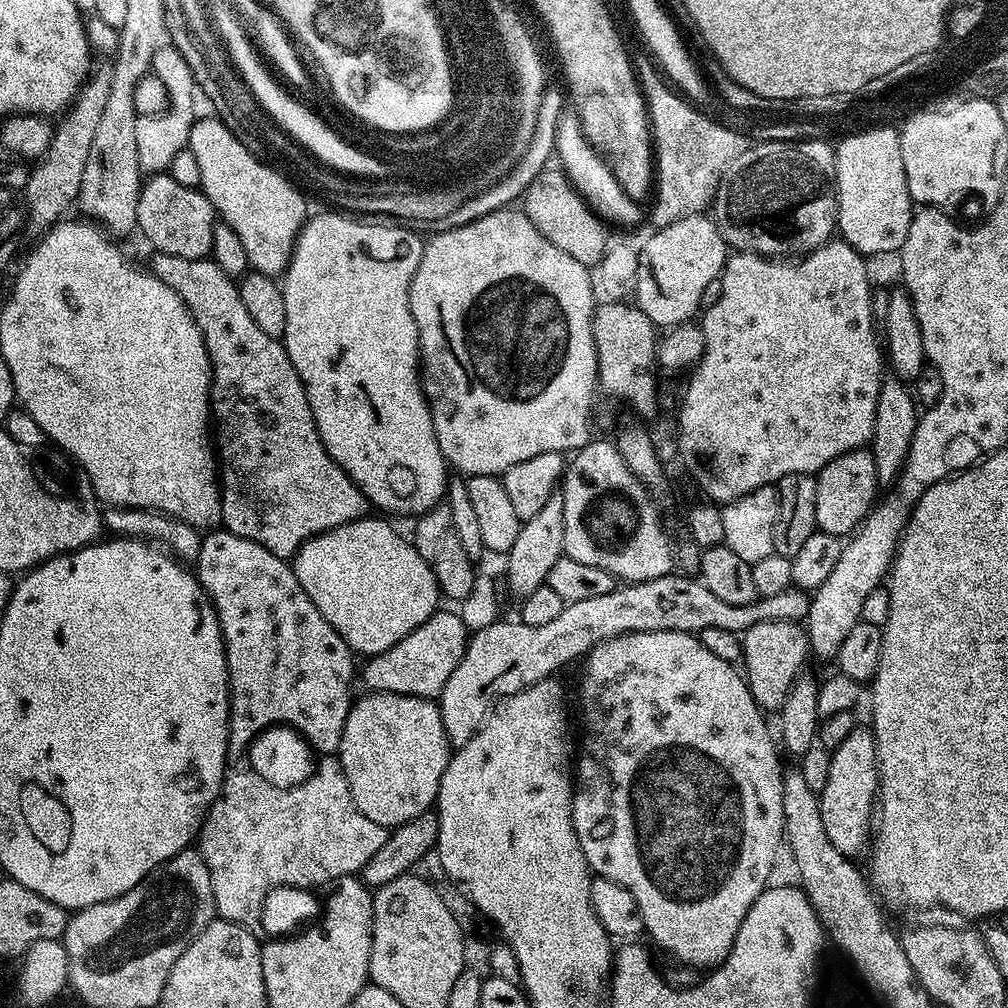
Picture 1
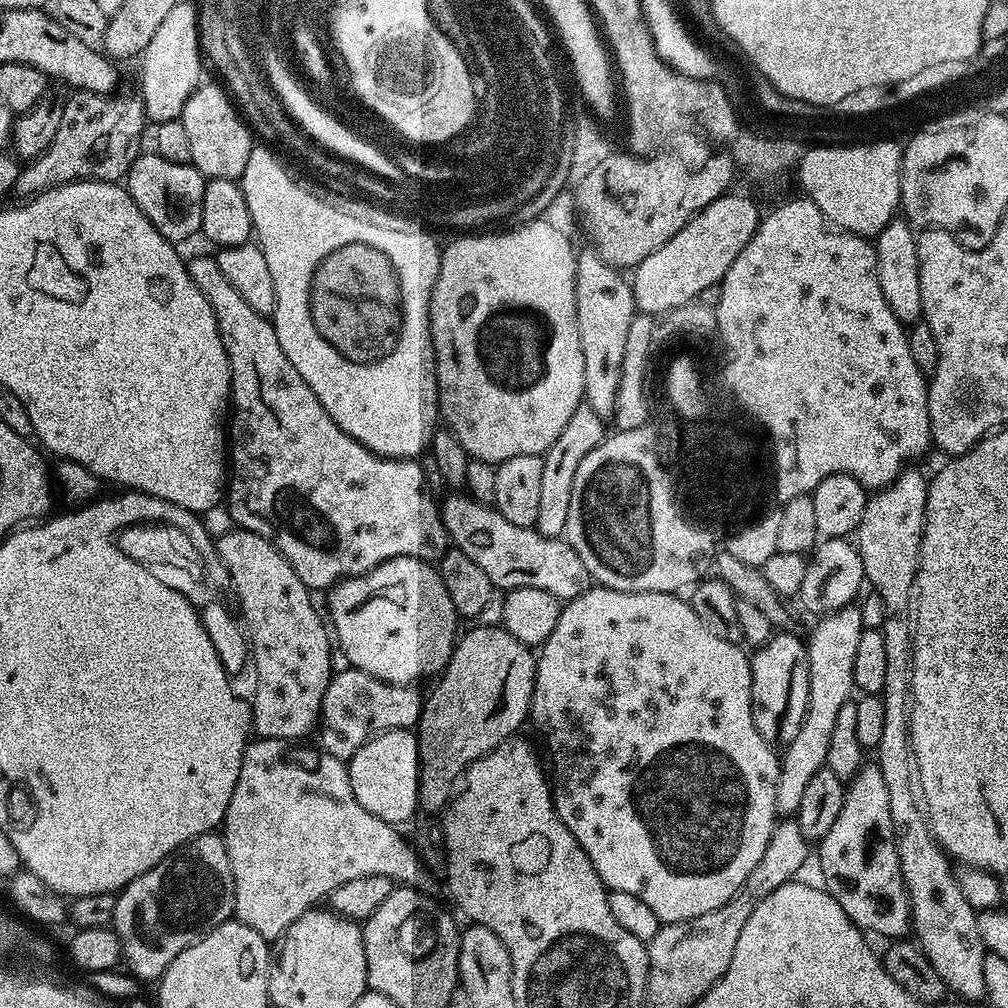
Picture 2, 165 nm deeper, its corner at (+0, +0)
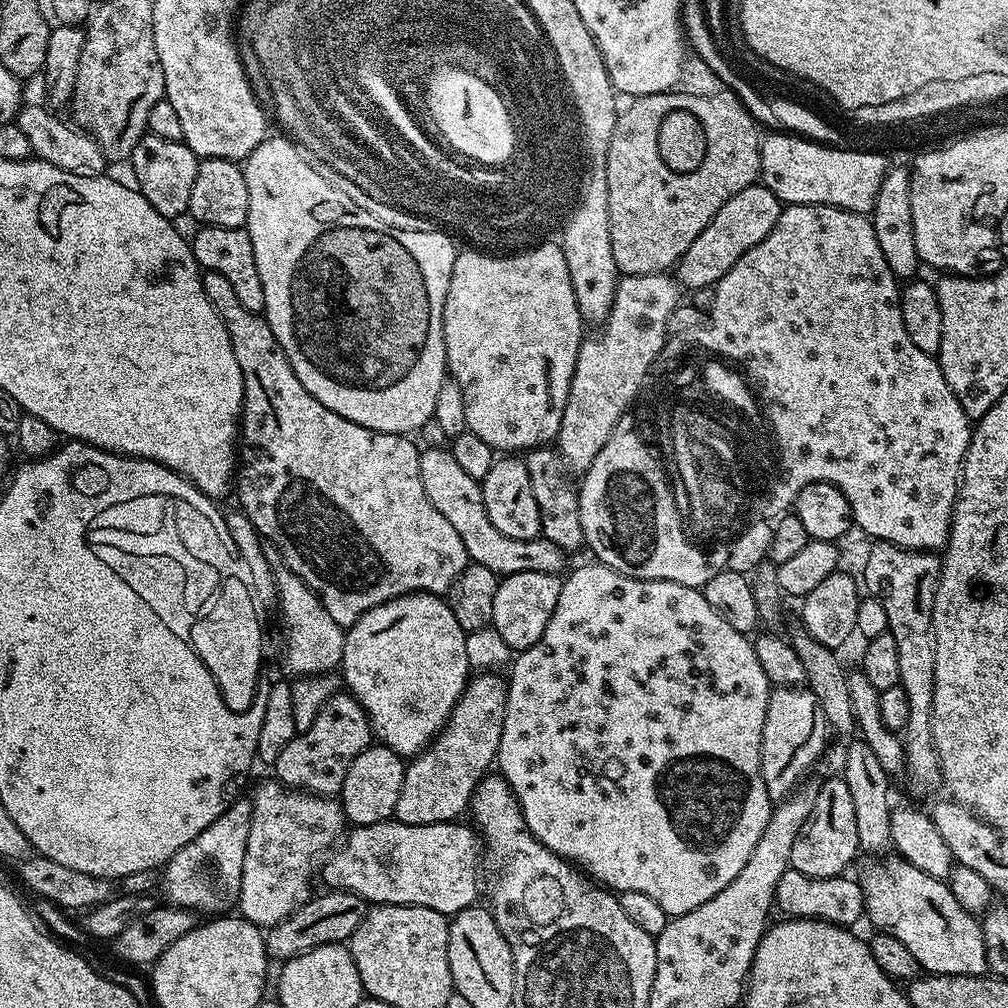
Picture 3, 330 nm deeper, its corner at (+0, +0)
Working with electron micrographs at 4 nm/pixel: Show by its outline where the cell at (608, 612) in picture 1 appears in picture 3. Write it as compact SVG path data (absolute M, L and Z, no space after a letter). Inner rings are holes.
M476 674L469 679L440 735L405 767L395 819L410 826L446 824L471 805L476 788L496 763L507 697L503 675Z

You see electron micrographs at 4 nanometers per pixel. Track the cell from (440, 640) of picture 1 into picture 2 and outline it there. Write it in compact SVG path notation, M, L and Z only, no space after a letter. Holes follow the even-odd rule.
M344 666L341 672L339 669L326 686L326 694L322 698L322 710L318 721L321 748L319 751L325 756L333 756L347 762L371 736L376 736L379 732L388 728L415 729L420 723L420 711L424 709L424 696L418 689L419 687L406 684L387 684L386 681L351 666Z

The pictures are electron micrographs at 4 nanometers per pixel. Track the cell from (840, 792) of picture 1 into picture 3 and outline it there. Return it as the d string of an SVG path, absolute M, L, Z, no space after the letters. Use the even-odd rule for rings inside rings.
M892 854L887 858L872 858L869 864L858 875L858 883L864 895L864 911L866 920L873 924L876 932L885 932L910 950L914 958L918 958L921 969L928 974L950 974L951 976L982 976L988 972L986 962L986 942L981 921L973 913L968 912L954 898L945 881L930 878L930 874L922 874L918 866L910 866L910 862L901 860Z

